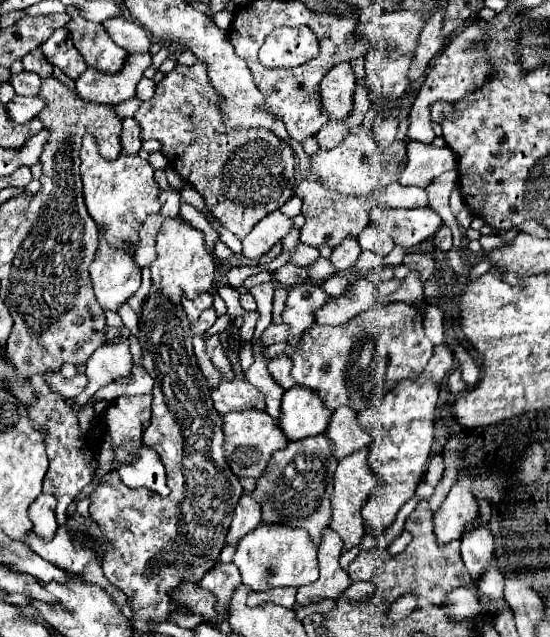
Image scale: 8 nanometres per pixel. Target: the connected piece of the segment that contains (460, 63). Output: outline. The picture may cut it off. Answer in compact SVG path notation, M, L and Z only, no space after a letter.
M468 25L460 35L452 37L450 43L444 47L444 51L436 57L430 73L426 75L412 111L410 111L410 129L408 129L408 139L410 141L422 141L422 143L432 143L436 135L432 128L432 120L430 116L430 108L434 101L458 101L462 99L462 95L466 95L466 91L474 91L483 86L486 82L486 67L490 67L490 63L486 63L486 47L480 41L484 37L484 33L476 27L476 25Z

